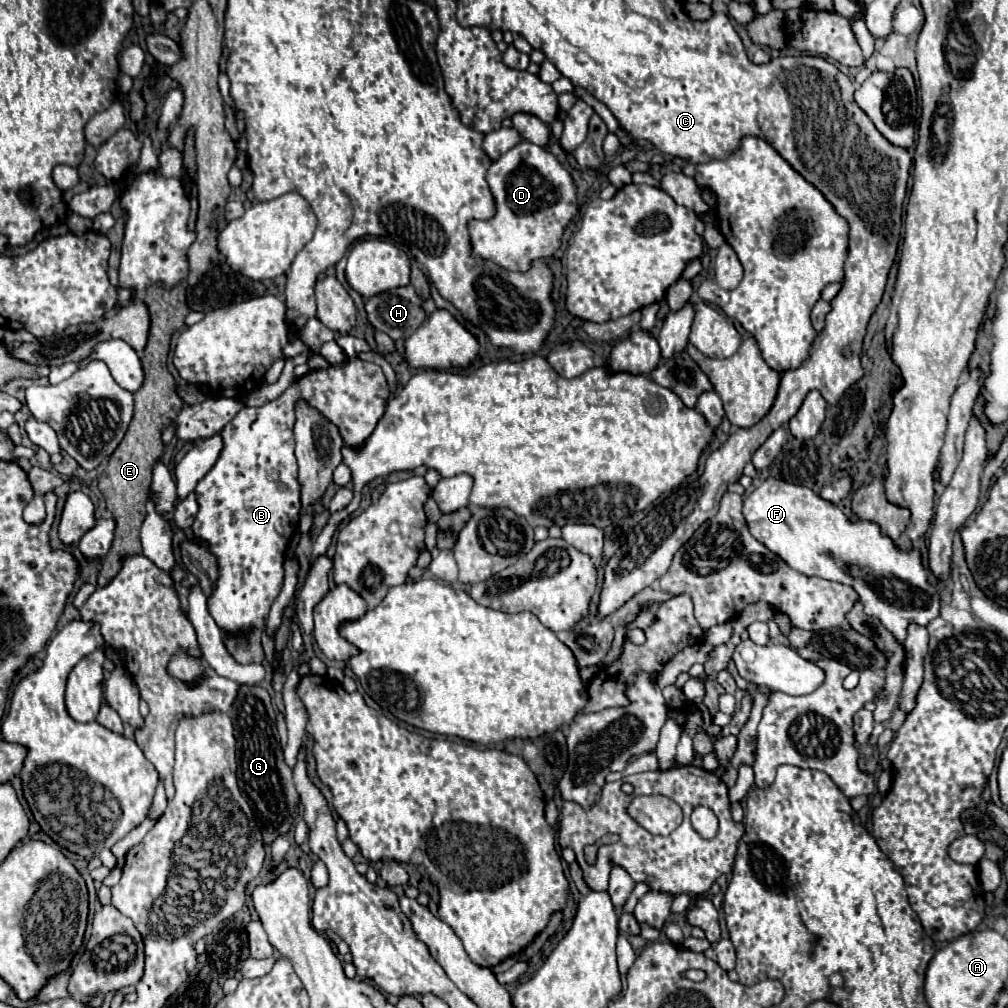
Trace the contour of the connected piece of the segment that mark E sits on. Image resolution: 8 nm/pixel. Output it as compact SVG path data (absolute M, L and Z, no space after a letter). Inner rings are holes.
M186 284L182 290L146 290L144 304L150 312L150 334L144 354L140 356L144 368L144 384L134 394L134 418L124 436L124 442L116 448L116 454L108 460L104 472L98 478L98 488L106 498L106 506L116 520L116 538L112 542L110 552L102 560L102 568L98 572L98 586L106 586L120 570L120 562L126 556L140 554L140 526L144 522L144 504L148 498L148 490L152 484L152 464L160 458L164 444L162 432L172 424L172 420L182 410L182 398L176 392L174 376L168 370L168 352L172 334L184 328L184 318L188 314L186 304Z

